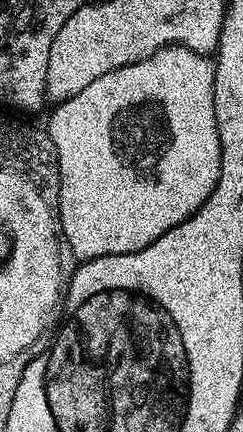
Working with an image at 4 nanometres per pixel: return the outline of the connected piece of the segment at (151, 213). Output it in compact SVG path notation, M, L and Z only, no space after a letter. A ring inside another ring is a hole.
M164 46L162 50L155 51L150 58L144 58L130 66L120 66L117 70L107 72L107 76L99 76L99 80L87 84L83 92L52 107L53 115L49 118L47 133L55 144L58 176L61 180L57 210L60 214L60 233L78 259L88 260L142 250L144 246L150 246L156 238L163 236L183 220L187 220L209 199L221 171L221 145L215 120L213 68L214 63L208 57L196 54L194 50L188 50L185 46Z

